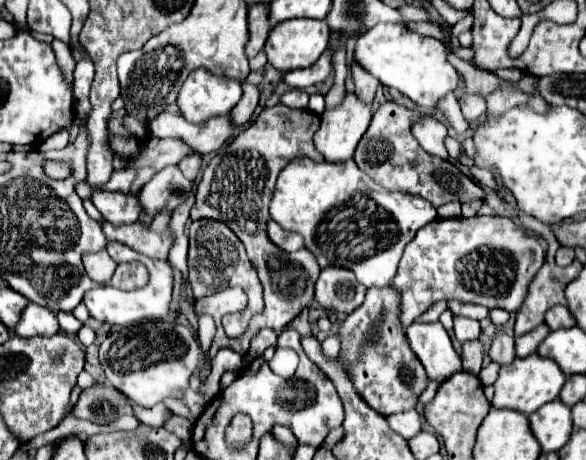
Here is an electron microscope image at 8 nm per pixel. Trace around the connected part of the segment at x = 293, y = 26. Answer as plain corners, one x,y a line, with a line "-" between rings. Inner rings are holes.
301,18
301,20
285,20
285,22
279,22
271,30
271,36
267,38
265,52
267,52
269,62
277,70
281,70
281,72
309,68
309,66
313,66
319,60
319,56
327,48
329,34
331,34
331,30
329,30
327,22
323,22
323,20
307,20
307,18

